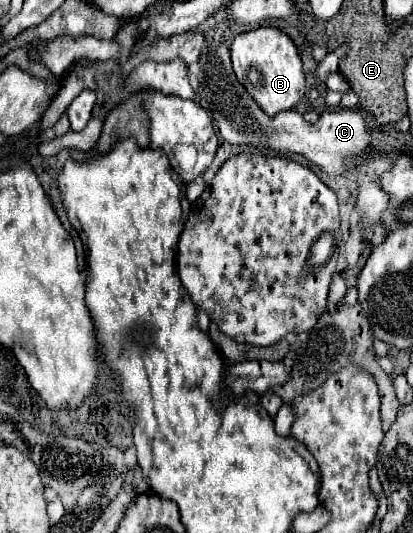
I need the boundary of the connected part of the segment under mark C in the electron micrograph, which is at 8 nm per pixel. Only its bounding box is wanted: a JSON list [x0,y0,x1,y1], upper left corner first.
[199,43,371,175]

